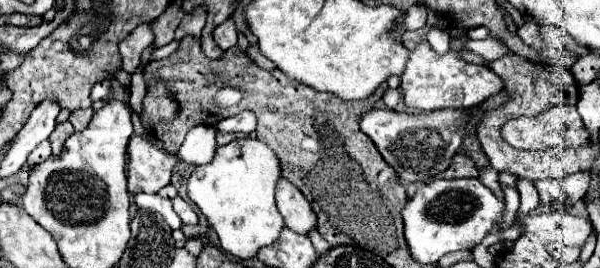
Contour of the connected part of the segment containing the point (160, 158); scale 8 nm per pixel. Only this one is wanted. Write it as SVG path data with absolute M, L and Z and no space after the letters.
M133 135L129 143L129 193L157 193L169 183L177 155L157 149L141 135Z

